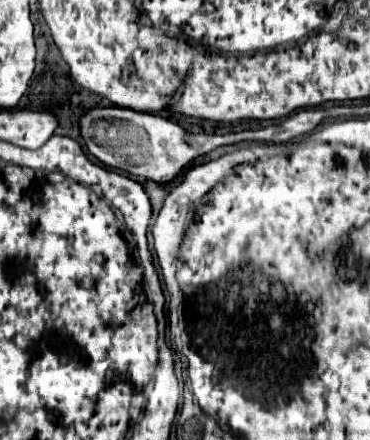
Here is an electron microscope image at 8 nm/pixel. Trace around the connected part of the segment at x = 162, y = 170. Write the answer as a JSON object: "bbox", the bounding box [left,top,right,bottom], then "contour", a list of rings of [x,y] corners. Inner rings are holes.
{"bbox":[81,107,211,185],"contour":[[[123,107],[93,109],[83,115],[81,137],[85,139],[89,153],[95,155],[103,165],[145,177],[159,185],[171,183],[185,165],[189,165],[195,157],[211,151],[211,135],[195,135],[159,115],[137,113]]]}

